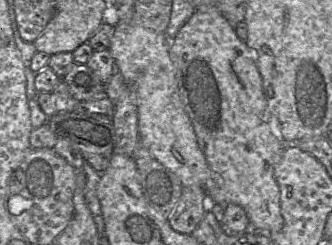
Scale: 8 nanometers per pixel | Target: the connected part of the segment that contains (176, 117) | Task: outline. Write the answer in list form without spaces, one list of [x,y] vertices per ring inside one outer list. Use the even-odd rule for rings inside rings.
[[[133,17],[132,20],[119,20],[114,25],[108,50],[114,59],[115,70],[120,72],[126,87],[137,99],[138,143],[175,174],[183,187],[204,189],[210,178],[210,169],[179,98],[169,40],[165,34],[143,27]]]

